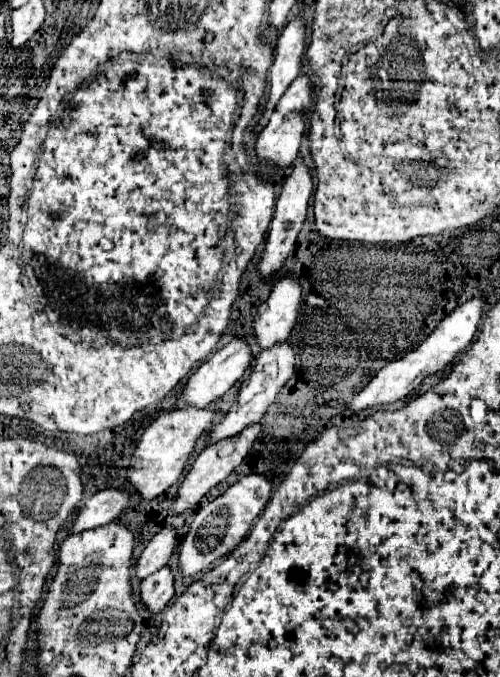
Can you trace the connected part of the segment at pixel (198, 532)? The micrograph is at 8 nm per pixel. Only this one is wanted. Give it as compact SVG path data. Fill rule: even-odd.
M250 474L240 478L234 486L230 486L222 496L210 500L206 506L198 510L192 518L186 536L178 546L178 568L184 578L194 578L196 574L208 570L216 560L228 556L248 534L254 518L264 510L266 502L270 500L272 484L266 476Z

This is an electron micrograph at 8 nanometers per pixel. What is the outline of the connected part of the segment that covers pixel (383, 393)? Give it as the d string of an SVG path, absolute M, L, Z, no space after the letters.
M472 298L464 304L460 304L452 314L448 314L440 324L438 328L416 348L412 350L410 354L402 356L400 360L394 360L390 364L386 364L354 398L352 402L348 404L348 410L350 414L358 414L360 410L366 410L366 408L374 408L374 406L386 406L386 404L394 404L398 402L400 398L408 396L410 392L414 392L420 382L430 376L430 374L436 374L440 370L444 370L460 352L466 350L466 346L470 346L476 330L478 330L478 320L482 316L482 306L484 306L484 298Z

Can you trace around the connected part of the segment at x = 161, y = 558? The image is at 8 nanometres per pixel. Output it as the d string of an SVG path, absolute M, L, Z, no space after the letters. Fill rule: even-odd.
M162 528L162 532L158 532L140 554L136 562L136 578L144 580L146 576L164 568L172 556L174 544L176 544L176 532L172 528Z

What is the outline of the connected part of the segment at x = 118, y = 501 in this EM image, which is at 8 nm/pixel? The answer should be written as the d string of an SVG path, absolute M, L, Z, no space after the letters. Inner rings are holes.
M108 488L108 490L96 492L92 498L88 498L84 502L80 512L68 526L68 532L74 534L74 532L88 530L88 528L98 528L98 526L110 524L130 504L130 500L132 500L132 494L126 490Z

